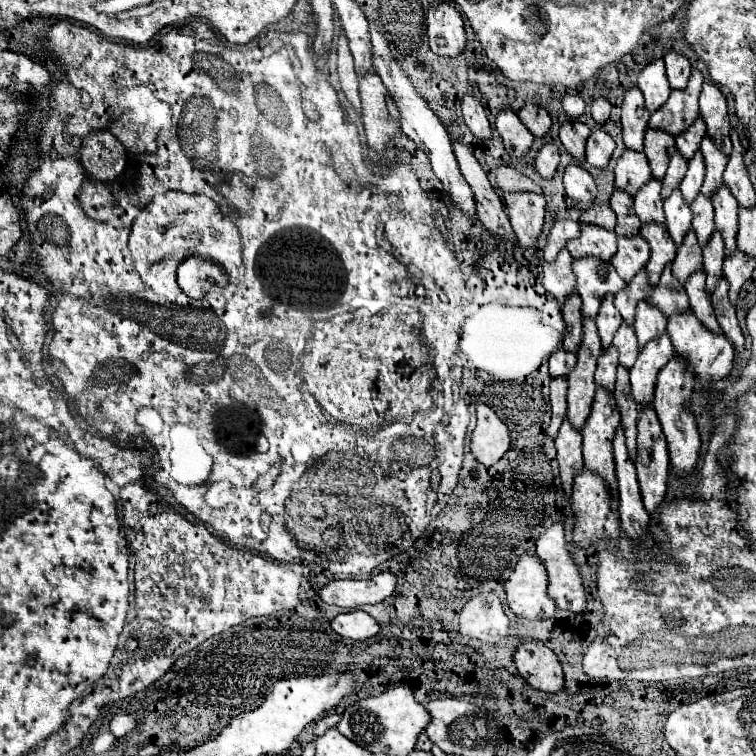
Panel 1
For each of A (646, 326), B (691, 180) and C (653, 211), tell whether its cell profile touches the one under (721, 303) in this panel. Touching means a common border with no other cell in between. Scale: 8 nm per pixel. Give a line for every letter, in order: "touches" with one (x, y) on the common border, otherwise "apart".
A: apart
B: apart
C: apart

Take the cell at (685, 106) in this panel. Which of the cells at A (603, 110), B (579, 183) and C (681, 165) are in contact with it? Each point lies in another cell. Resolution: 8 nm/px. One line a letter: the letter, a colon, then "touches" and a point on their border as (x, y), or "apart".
A: apart
B: apart
C: apart

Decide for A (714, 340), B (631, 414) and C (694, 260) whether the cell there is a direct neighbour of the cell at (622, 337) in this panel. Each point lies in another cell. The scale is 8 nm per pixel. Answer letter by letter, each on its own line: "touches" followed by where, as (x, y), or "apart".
A: apart
B: touches (624, 366)
C: apart

